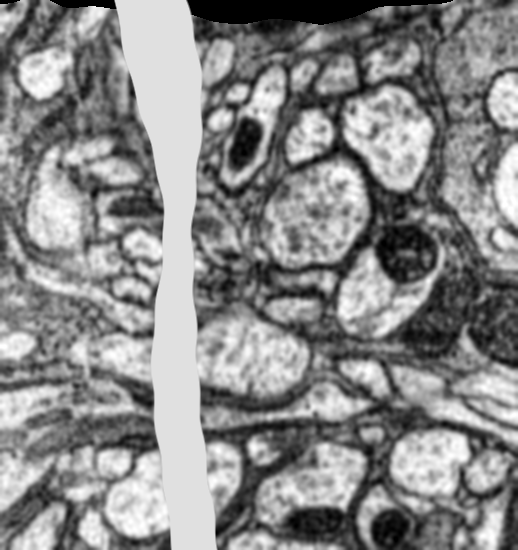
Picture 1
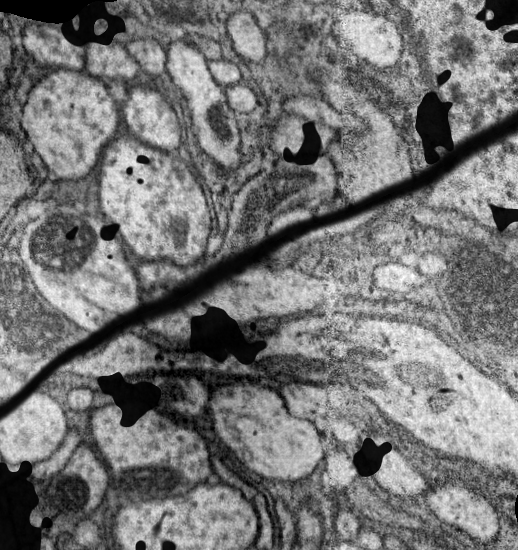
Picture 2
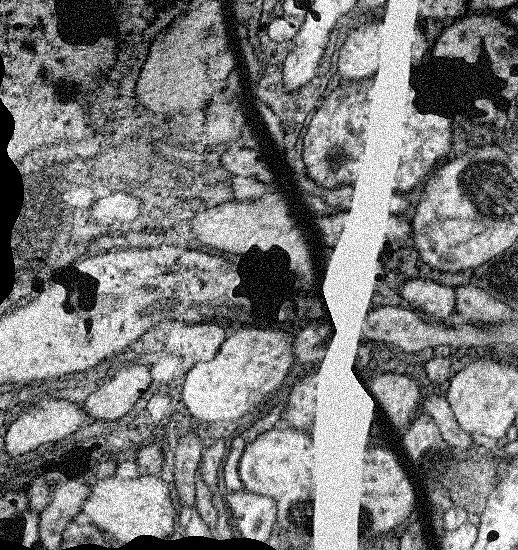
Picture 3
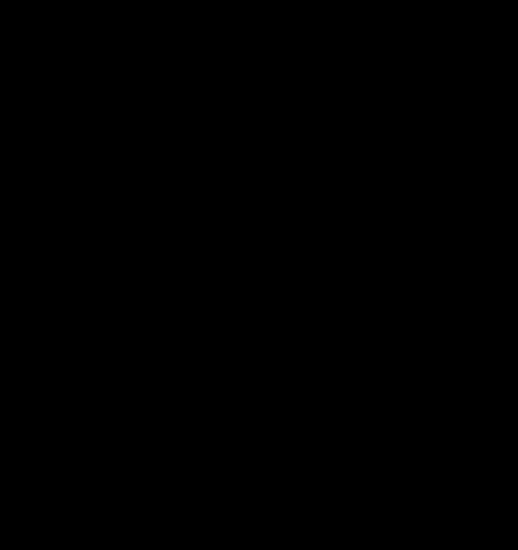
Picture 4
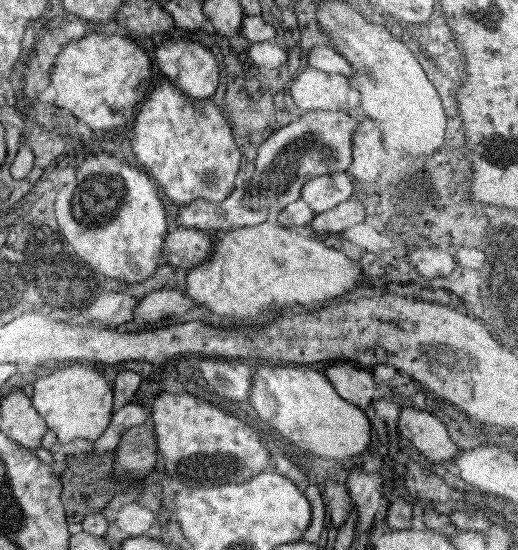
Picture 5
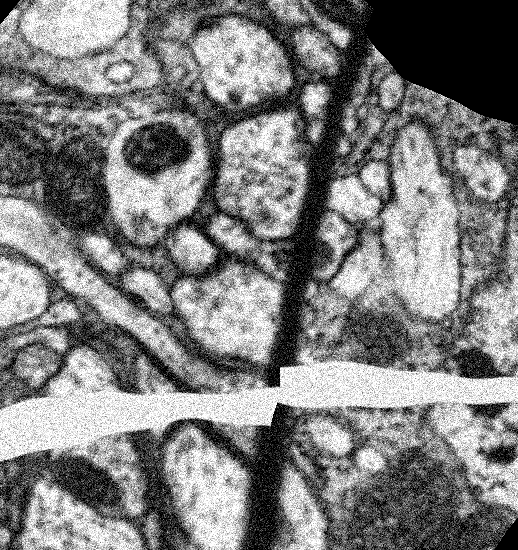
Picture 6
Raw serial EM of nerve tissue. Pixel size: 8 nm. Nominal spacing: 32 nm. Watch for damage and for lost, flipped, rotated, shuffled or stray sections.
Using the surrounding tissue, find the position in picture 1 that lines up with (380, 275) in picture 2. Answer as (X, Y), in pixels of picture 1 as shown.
(34, 340)

